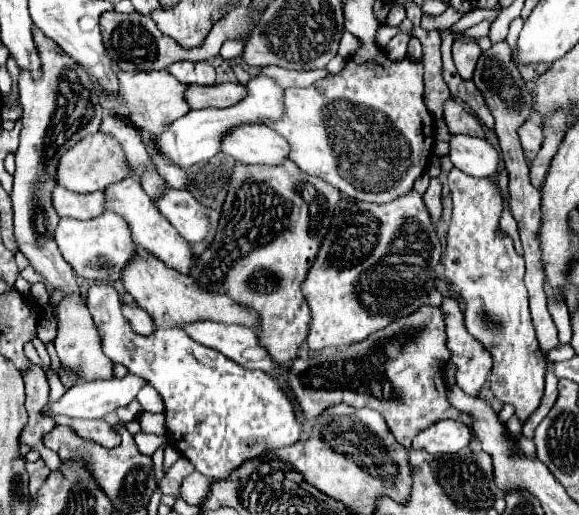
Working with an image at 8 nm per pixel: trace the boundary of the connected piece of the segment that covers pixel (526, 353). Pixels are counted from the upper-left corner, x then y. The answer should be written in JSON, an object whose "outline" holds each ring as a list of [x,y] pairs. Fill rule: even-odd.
{"outline":[[[456,167],[448,173],[448,185],[454,199],[454,213],[452,223],[448,229],[446,241],[446,257],[444,257],[444,277],[448,289],[454,297],[464,301],[464,325],[474,339],[478,339],[484,349],[492,355],[494,367],[490,373],[490,387],[492,393],[502,403],[512,403],[516,407],[516,415],[520,421],[526,421],[536,407],[540,405],[544,393],[544,371],[546,371],[546,357],[542,355],[536,333],[532,327],[532,317],[528,309],[528,291],[524,287],[524,259],[514,251],[512,239],[500,229],[498,219],[502,211],[502,199],[498,187],[490,179],[474,179],[466,173],[460,173]]]}

